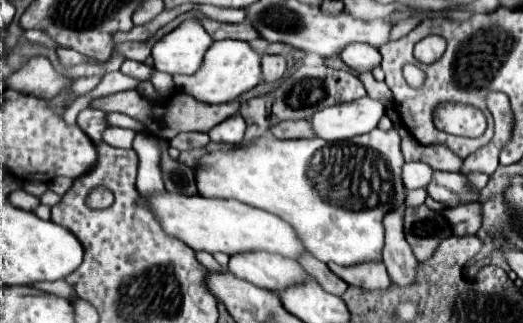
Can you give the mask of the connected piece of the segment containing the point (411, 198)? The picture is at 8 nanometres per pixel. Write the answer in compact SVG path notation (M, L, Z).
M425 188L408 190L406 192L405 204L408 207L417 207L425 202L427 196L428 195Z

